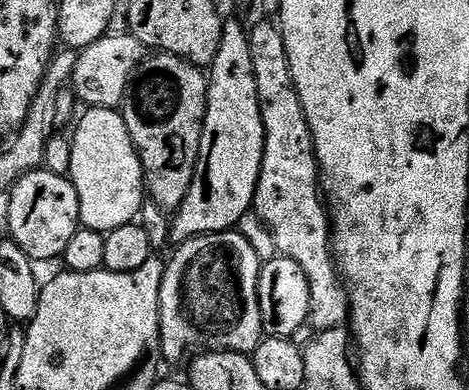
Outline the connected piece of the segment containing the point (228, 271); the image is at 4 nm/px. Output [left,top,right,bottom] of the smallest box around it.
[160,229,264,363]

